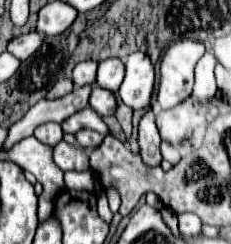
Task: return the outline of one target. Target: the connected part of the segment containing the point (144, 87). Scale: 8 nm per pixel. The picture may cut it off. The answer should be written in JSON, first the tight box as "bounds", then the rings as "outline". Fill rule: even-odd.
{"bounds":[119,51,157,111],"outline":[[[143,51],[131,53],[125,61],[125,69],[125,81],[119,89],[121,101],[133,111],[149,109],[157,83],[157,73],[151,59]]]}

